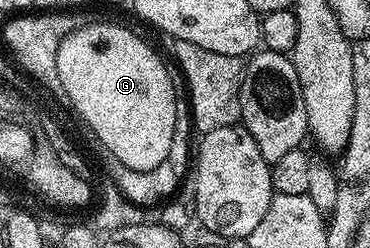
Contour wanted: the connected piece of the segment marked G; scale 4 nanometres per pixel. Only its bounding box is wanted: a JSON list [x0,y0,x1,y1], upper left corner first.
[56,21,180,171]

